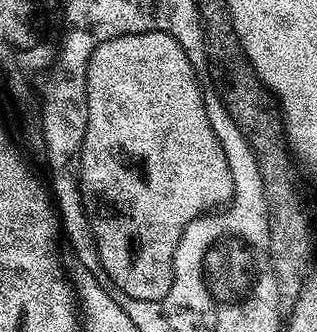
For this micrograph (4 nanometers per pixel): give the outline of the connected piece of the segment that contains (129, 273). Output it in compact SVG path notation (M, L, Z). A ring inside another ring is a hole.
M162 32L147 33L129 33L126 36L113 37L109 41L103 41L90 56L89 64L86 67L85 74L85 102L86 102L86 134L83 135L83 146L81 150L81 190L83 206L85 214L90 220L91 232L95 238L95 246L98 247L99 262L105 271L105 279L111 285L114 284L118 288L121 296L126 296L132 300L141 301L142 305L149 306L149 303L159 302L171 290L171 282L173 281L173 259L175 258L175 250L181 244L181 239L186 228L193 223L189 214L185 218L185 202L189 206L189 200L195 200L195 194L199 196L199 192L213 192L213 194L203 194L205 200L201 204L201 209L206 213L214 211L210 206L209 200L215 198L215 178L217 178L217 186L219 192L223 194L233 194L233 192L225 192L225 174L231 174L231 170L227 166L227 154L223 150L223 146L219 142L219 138L214 138L206 124L207 110L203 106L203 94L201 93L201 84L197 80L197 70L189 72L189 64L186 64L187 54L183 50L183 46L179 46L179 42L175 42L175 38L171 38L171 34L163 34ZM177 116L185 116L185 148L177 150L177 140L173 140L169 134L169 124L177 124L177 122L165 122L165 120L177 120Z

